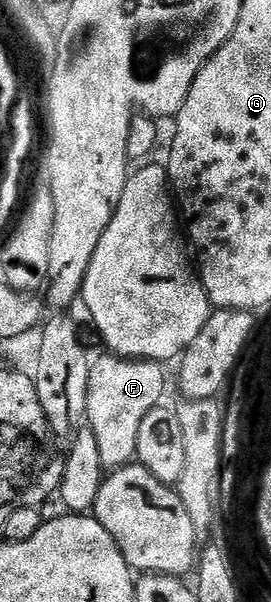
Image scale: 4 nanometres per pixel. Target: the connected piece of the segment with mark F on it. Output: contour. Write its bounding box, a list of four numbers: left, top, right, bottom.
[86,356,164,471]

